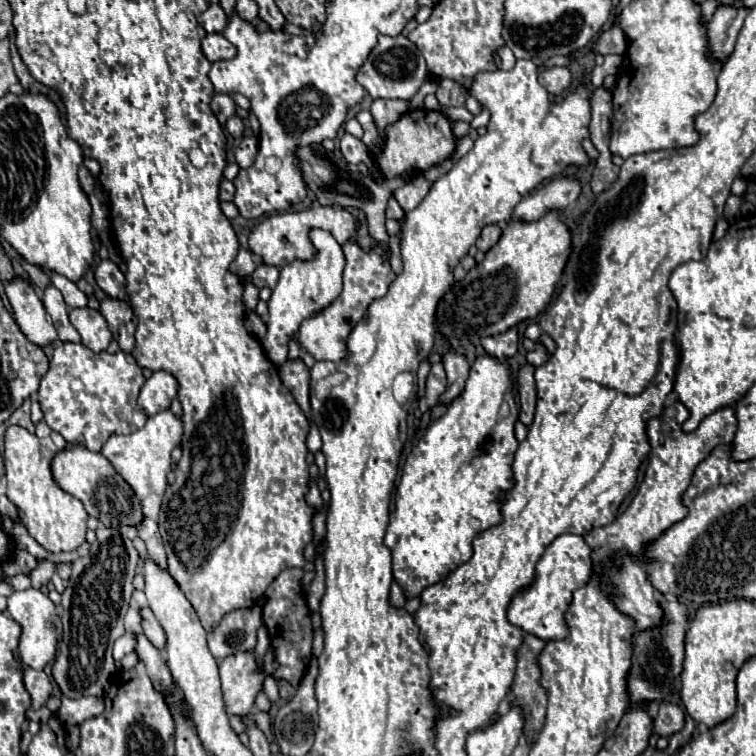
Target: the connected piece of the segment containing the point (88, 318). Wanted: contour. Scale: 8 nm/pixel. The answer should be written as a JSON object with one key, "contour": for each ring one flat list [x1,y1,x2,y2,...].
{"contour":[[89,307,71,309,69,319,71,319,73,327,79,331,83,345,87,345,95,353,107,349,113,335,107,327,107,321,103,319,103,315,99,311,89,309]]}

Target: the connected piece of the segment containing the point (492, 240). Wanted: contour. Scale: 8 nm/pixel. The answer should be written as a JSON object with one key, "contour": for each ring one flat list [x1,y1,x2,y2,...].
{"contour":[[485,225,483,231,481,231,481,235,479,235,477,249,479,249,479,251,487,251,487,249,491,249,491,247,497,243,499,235,501,235,499,225]]}

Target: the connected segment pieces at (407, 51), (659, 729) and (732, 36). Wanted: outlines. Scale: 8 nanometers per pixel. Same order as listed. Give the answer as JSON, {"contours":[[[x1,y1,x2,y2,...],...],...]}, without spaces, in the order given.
{"contours":[[[381,35,373,51,369,53,367,61,357,73,357,81,367,89,367,93,377,99,377,97,387,97,387,99,411,99,421,83,427,77,427,67,423,61,423,55,419,53,417,45,411,43,405,35,389,37]],[[663,701,663,705,659,705,657,715,653,719,653,729,657,735,669,737,683,729,683,717,685,717,685,713,679,705]],[[719,5,707,27,707,37,713,49,713,59,725,61,735,47,741,25,749,9,735,9,731,5]]]}

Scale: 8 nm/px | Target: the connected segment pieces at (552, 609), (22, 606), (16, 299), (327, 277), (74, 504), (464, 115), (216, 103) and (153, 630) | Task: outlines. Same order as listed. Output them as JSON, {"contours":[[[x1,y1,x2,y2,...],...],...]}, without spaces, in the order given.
{"contours":[[[559,535,543,553,541,561,537,563,537,577,535,583,523,589,513,601,507,611,507,617,513,625,521,627,525,633,533,633,545,641,561,639,567,635,567,627,563,615,571,603,571,593,577,587,583,587,591,575,591,557,589,547,585,545,583,537,579,535]],[[25,589,25,591,13,591,7,597,7,611,9,615,21,625,23,633,19,639,19,657,25,665,33,667,33,669,43,669,49,661,53,661,55,657,55,649,57,649,57,633,55,633,55,605,53,601,41,593,39,589]],[[15,275,13,279,5,281,5,293,15,311,13,315,19,329,31,343,43,347,57,339,55,327,51,325,51,319,47,317,47,311,29,281,25,281,21,275]],[[313,229,311,231,311,241,317,247,317,257,313,261,293,261,281,269,279,281,271,293,269,299,269,321,267,321,267,335,263,339,263,349,267,357,275,365,283,365,287,361,287,351,289,351,289,341,293,335,299,331,299,325,307,319,313,317,315,313,323,311,335,297,341,293,341,275,345,267,345,257,341,251,341,245,333,239,331,233]],[[7,427,5,433,5,479,7,497,21,511,21,521,29,535,49,553,69,553,75,551,85,541,87,531,87,511,83,503,65,493,51,477,51,459,55,451,41,445,37,435,23,427]],[[440,106,438,111,445,113,451,121,461,120,470,123,474,116,466,109,466,107,444,107]],[[219,93,213,95,211,109,213,109,213,113,221,125,225,125,225,121,235,115,235,103,229,95,219,95]],[[139,607,139,613,141,613,141,625,143,625,143,633,145,637,157,647,163,651,165,647,165,631,163,627,159,625,159,621,155,619,153,611,149,607]]]}

